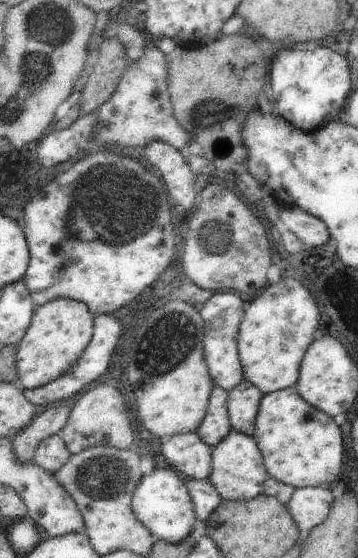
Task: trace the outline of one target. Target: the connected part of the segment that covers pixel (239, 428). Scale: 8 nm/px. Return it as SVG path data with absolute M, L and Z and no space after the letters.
M245 379L229 393L227 410L234 431L254 435L255 419L262 398L262 392Z

